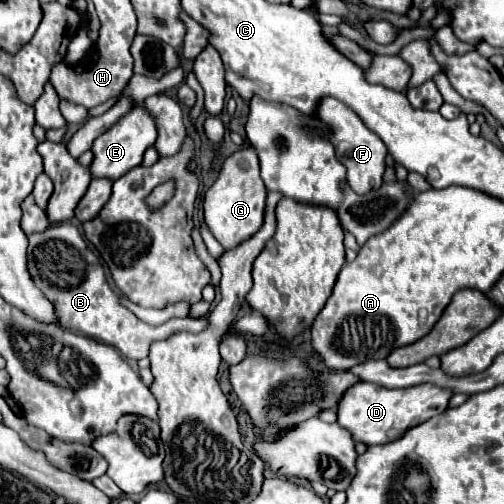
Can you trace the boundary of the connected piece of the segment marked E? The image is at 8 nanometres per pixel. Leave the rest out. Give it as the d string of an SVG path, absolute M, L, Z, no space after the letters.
M134 106L128 114L124 114L124 118L120 118L108 132L104 132L92 146L94 150L94 162L90 166L90 172L94 178L110 178L110 180L118 180L120 176L124 176L128 170L132 170L134 166L138 166L142 162L144 152L154 146L158 138L158 128L154 118L148 114L148 110L144 106Z

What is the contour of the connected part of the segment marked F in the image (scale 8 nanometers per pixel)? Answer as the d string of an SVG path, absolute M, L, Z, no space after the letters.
M326 98L318 106L318 120L324 120L332 128L332 144L336 148L336 158L346 168L346 184L356 194L368 194L370 190L378 190L382 186L382 176L386 172L386 144L378 138L378 134L370 132L368 126L354 116L354 110L350 110L346 104Z

